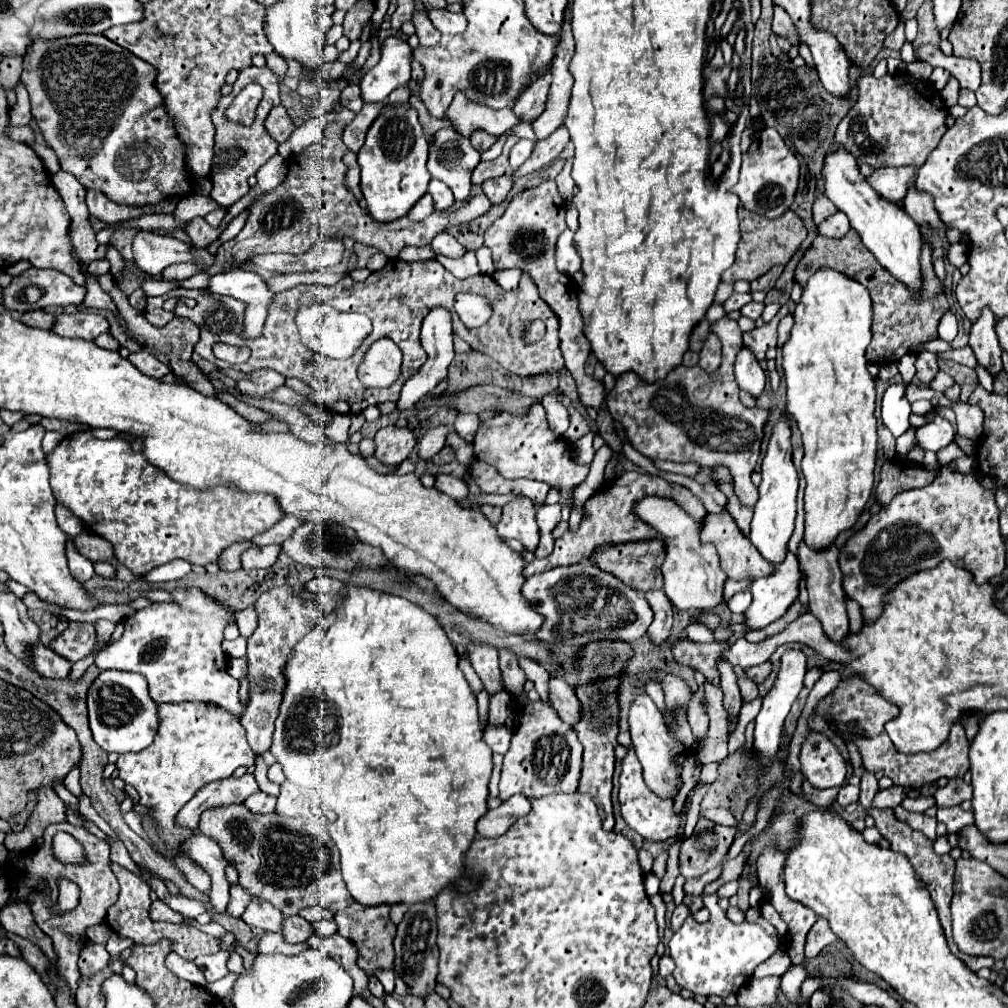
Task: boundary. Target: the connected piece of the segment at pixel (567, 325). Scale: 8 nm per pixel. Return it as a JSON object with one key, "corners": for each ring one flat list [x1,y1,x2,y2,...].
{"corners":[[544,181,538,187,524,189,510,199,506,213,486,229,484,245,492,251,496,269,516,267,522,271,524,269,530,271,532,279,538,285,540,297,560,317,560,347,564,355,564,365,572,371,576,379,582,405,594,407,598,411,604,399,604,387,600,381,586,377,584,373,584,361,590,353,590,341,584,337,584,317,578,309,578,285,572,283,570,277,564,277,554,265,554,245,558,235,566,229,564,213,566,213,566,203,558,193,556,183]]}

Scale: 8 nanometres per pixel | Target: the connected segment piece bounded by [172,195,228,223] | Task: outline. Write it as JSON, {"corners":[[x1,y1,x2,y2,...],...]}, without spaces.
{"corners":[[188,195,188,197,182,197,182,199,180,199,180,201,178,201,178,205,176,205,176,209,174,209,174,213,172,213,172,215,174,215,174,217,176,217,176,219,178,219,178,221,182,221,182,223,186,223,186,221,190,221,192,220,194,217,197,217,197,216,201,216,201,217,204,217,205,215,207,215,208,213,212,212,212,211,215,211,217,209,220,209,220,208,224,208,226,211,228,211,228,208,225,208,225,207,221,207,220,205,218,205,216,203,216,201,212,201,212,199,210,199,210,197,204,197,204,195]]}

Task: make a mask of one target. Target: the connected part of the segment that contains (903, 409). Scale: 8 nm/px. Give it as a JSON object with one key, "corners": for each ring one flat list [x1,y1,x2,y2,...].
{"corners":[[892,383,882,399,882,421,894,437,900,437,910,427,910,403,904,397,904,387,906,383]]}

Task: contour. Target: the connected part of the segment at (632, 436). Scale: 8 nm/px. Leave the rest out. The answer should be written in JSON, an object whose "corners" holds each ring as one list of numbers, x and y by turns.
{"corners":[[722,317,720,321,716,321,712,325,712,331,716,335,720,335,720,341,722,341,722,365,718,371,706,373,698,365,696,367,678,365,664,379,658,379,652,383,640,379,636,373,628,371,614,379,616,381,614,389,608,391,608,395,606,395,606,407,608,407,608,413,612,415,612,419,624,427,626,437,636,451,640,451,642,455,646,455,652,461,676,461,676,463,694,461,700,467,724,465,734,479,734,493,740,499,740,503,744,507,754,509,754,505,758,501,758,489,752,485,750,473,754,471,758,455,760,455,760,441,764,435,762,427,768,419,768,413,762,409,748,409,738,399,738,387,736,387,736,379,734,379,734,359,736,359,740,347,744,347,742,331,740,331,738,323,728,317]]}

